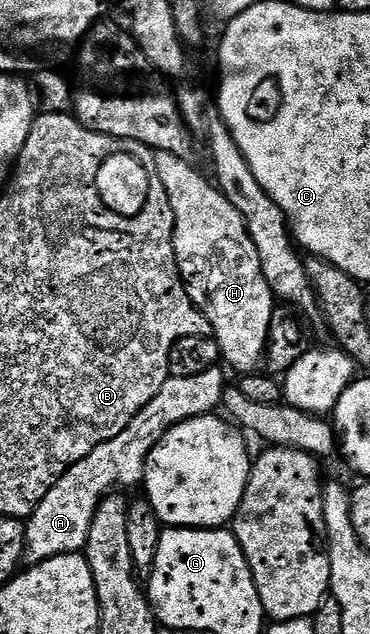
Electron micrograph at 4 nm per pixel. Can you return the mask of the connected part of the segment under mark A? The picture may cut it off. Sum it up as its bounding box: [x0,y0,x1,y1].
[24,366,229,565]

